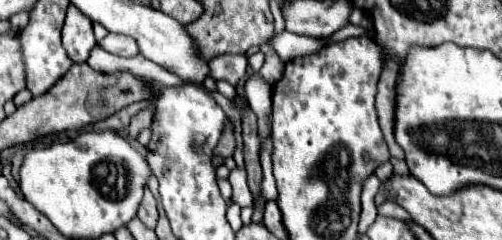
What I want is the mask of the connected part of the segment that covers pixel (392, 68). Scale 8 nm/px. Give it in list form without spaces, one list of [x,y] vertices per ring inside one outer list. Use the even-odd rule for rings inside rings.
[[[386,55],[386,71],[382,71],[380,83],[378,83],[378,95],[376,95],[376,109],[380,117],[380,127],[384,133],[384,139],[388,143],[390,155],[394,159],[404,159],[402,147],[394,141],[394,113],[396,113],[396,93],[394,83],[398,75],[398,65],[394,59]]]

